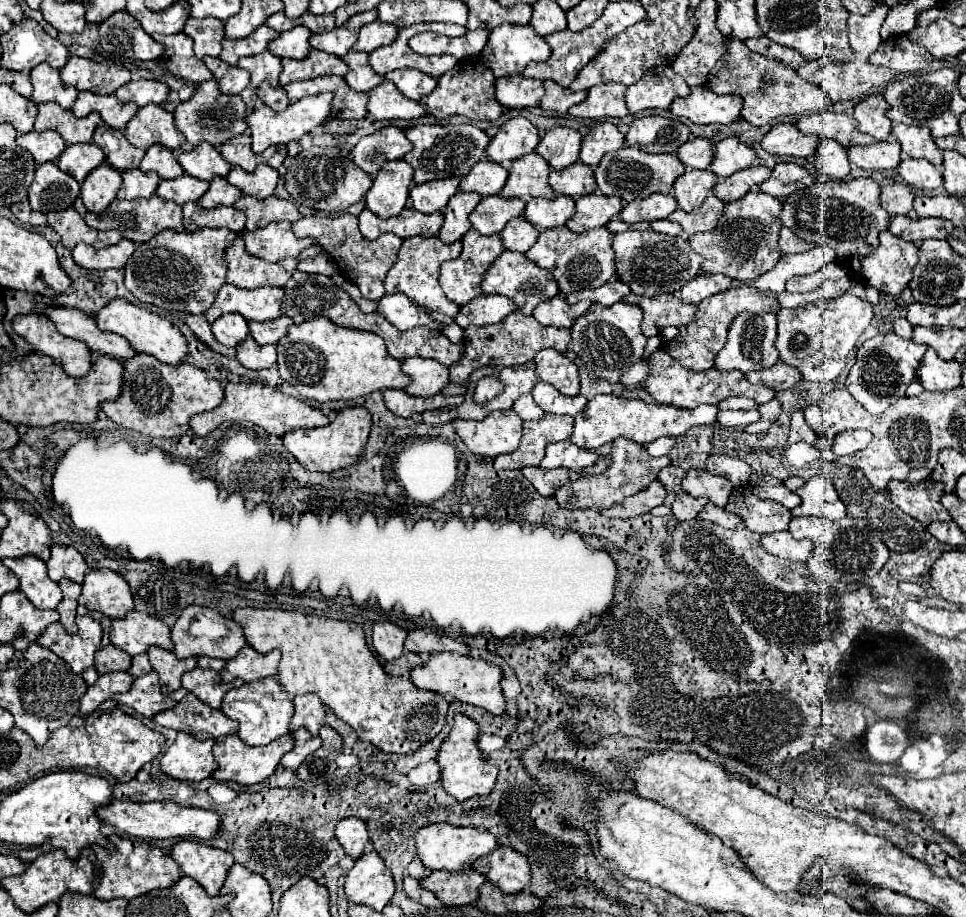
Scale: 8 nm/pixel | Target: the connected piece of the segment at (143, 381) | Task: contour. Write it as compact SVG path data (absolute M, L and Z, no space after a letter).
M136 354L132 360L124 362L124 388L118 400L112 402L102 402L102 412L116 424L136 430L140 434L152 436L152 438L176 438L176 436L184 436L190 430L188 420L194 414L200 412L208 412L214 410L216 406L220 406L220 402L224 400L224 390L220 386L218 380L208 378L208 374L196 366L190 364L182 364L178 368L174 366L166 366L164 362L154 360L148 354Z

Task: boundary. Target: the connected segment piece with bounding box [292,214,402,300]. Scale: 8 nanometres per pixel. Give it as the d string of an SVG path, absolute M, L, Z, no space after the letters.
M320 214L306 216L294 222L292 230L298 238L306 238L306 236L316 238L318 244L326 250L326 254L330 254L336 260L340 274L344 278L350 278L350 282L354 282L360 288L364 298L380 300L384 296L384 278L398 260L398 250L402 246L402 240L396 234L382 234L376 240L366 240L358 230L358 216L352 214L344 214L338 218L328 218Z

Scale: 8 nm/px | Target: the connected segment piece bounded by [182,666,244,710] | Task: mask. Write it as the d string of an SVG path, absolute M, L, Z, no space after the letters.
M196 666L194 670L190 670L190 672L186 672L186 674L182 676L182 686L184 686L188 692L196 694L204 704L212 706L214 710L220 708L220 702L222 702L222 698L224 698L224 694L226 694L228 690L240 688L242 684L244 684L242 680L234 680L234 682L230 682L230 684L224 684L224 682L220 680L220 674L218 674L218 672L214 672L214 670L204 670L204 668L200 668L200 666Z

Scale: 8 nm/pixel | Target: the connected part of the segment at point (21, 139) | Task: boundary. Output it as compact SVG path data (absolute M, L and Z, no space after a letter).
M48 130L48 132L28 132L28 134L20 134L16 138L18 146L22 146L24 150L28 150L34 160L38 164L44 164L44 162L54 162L62 150L66 148L66 142L62 140L62 136L54 130Z

